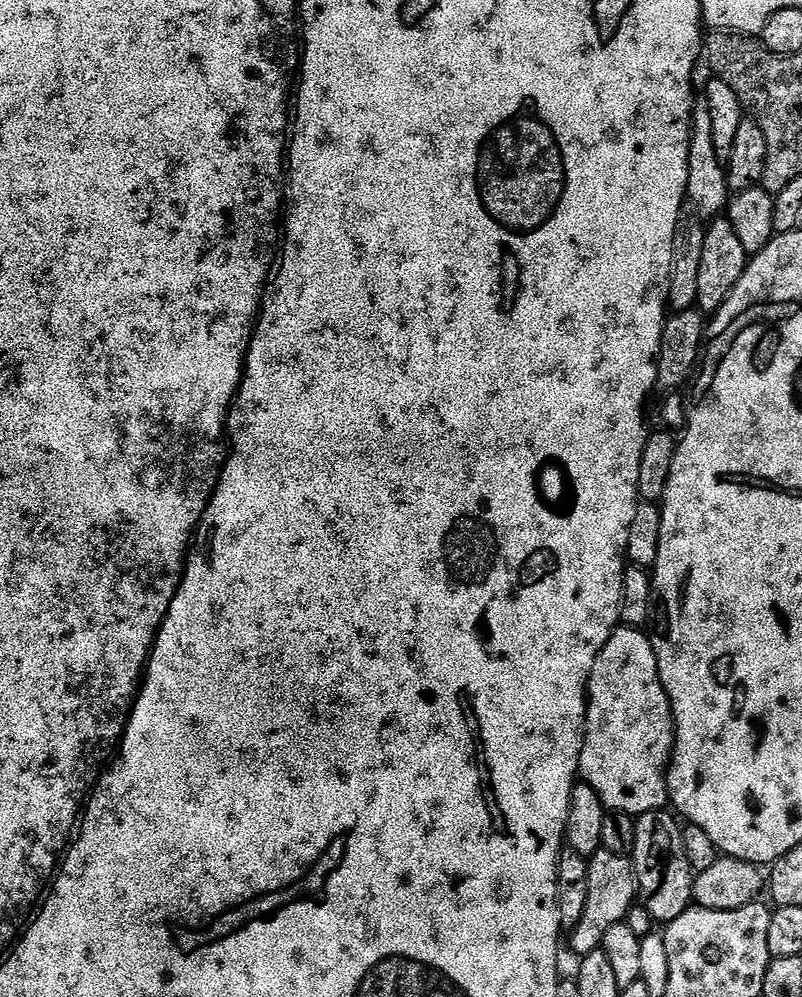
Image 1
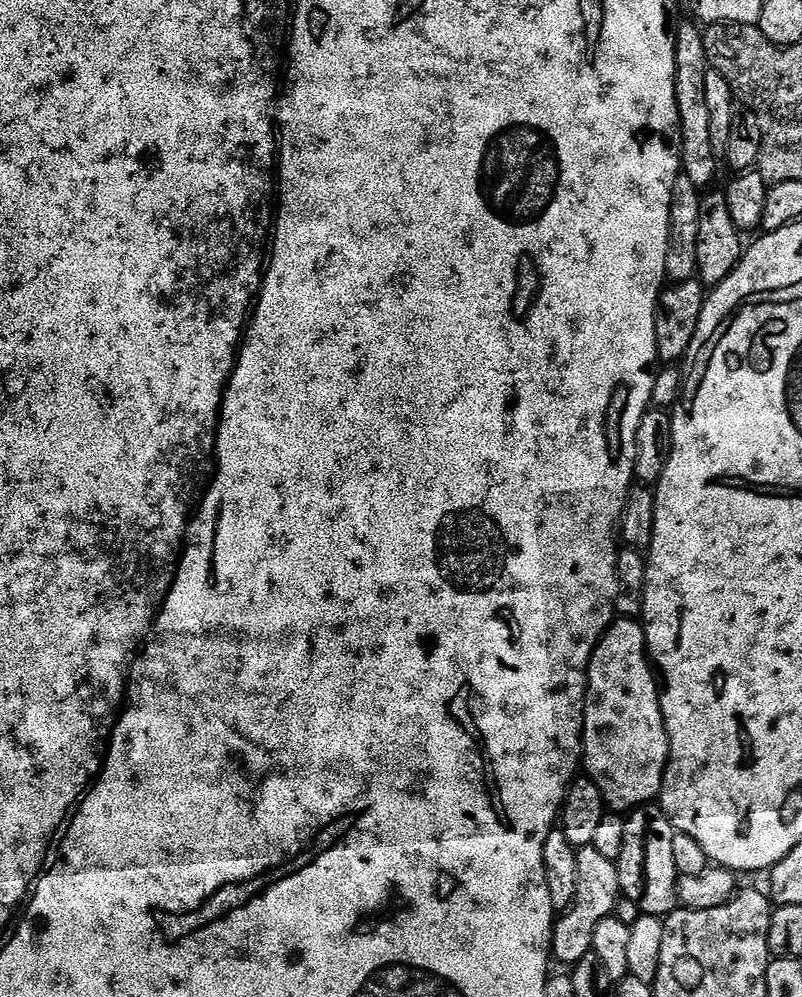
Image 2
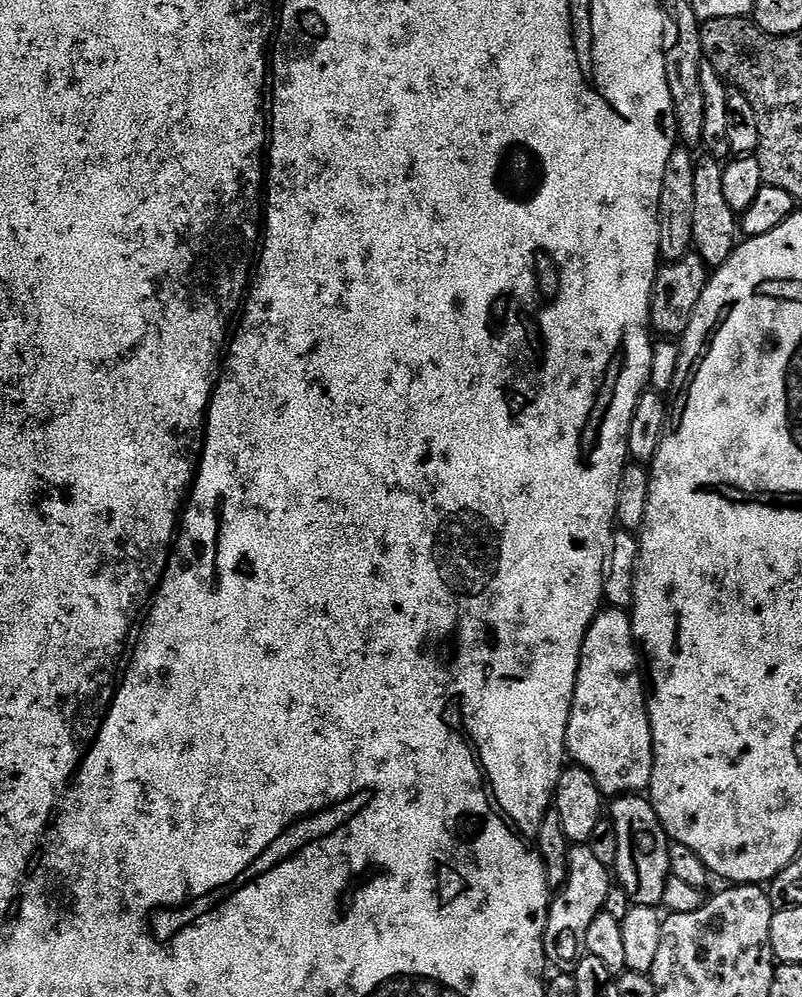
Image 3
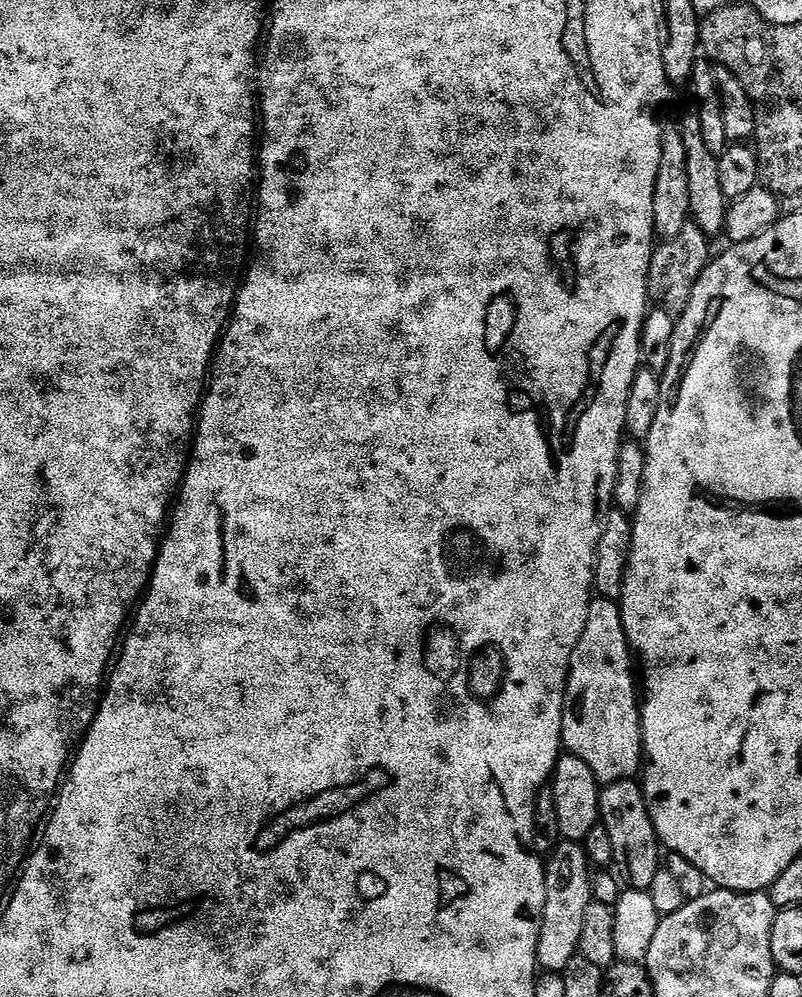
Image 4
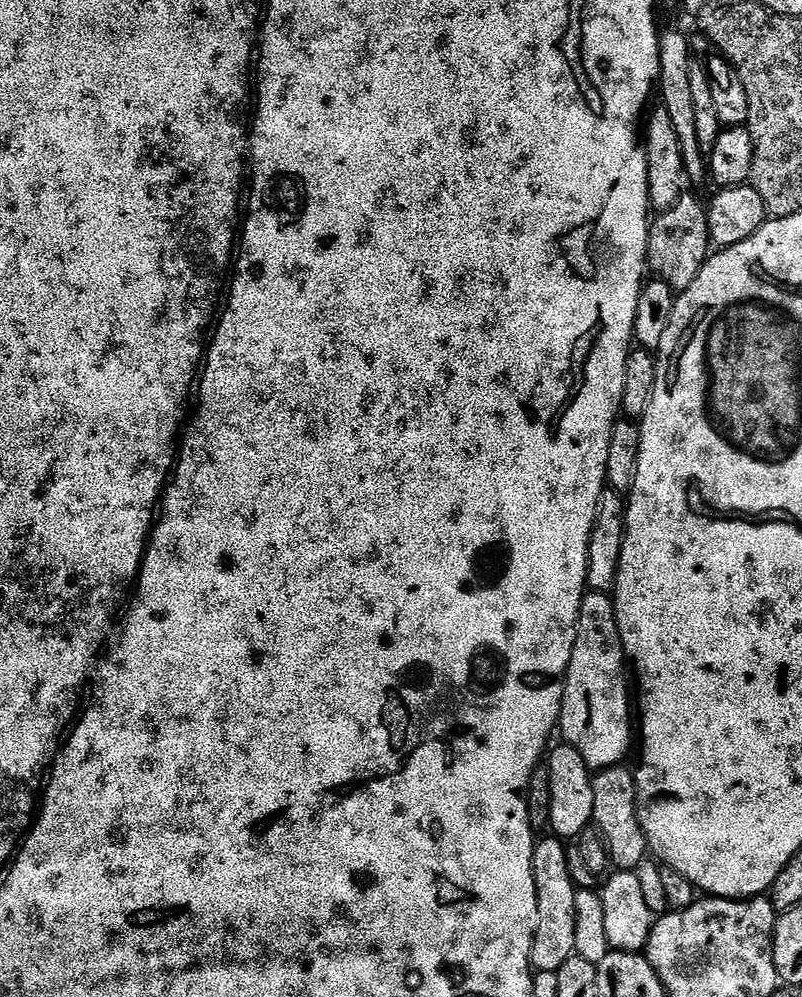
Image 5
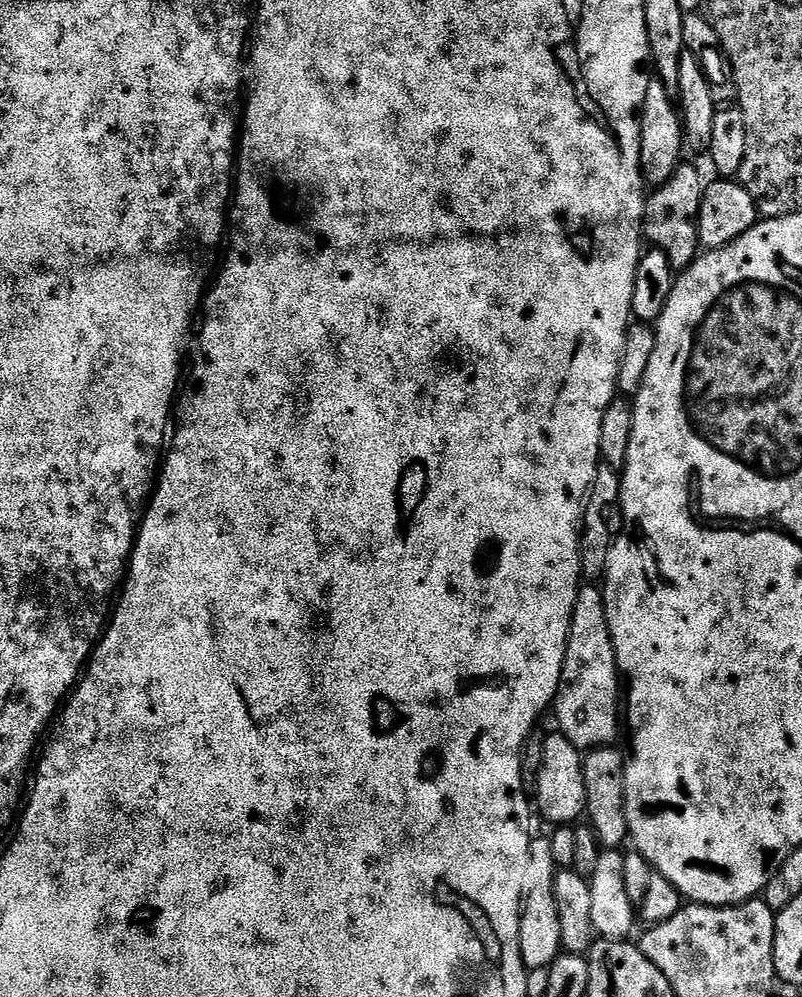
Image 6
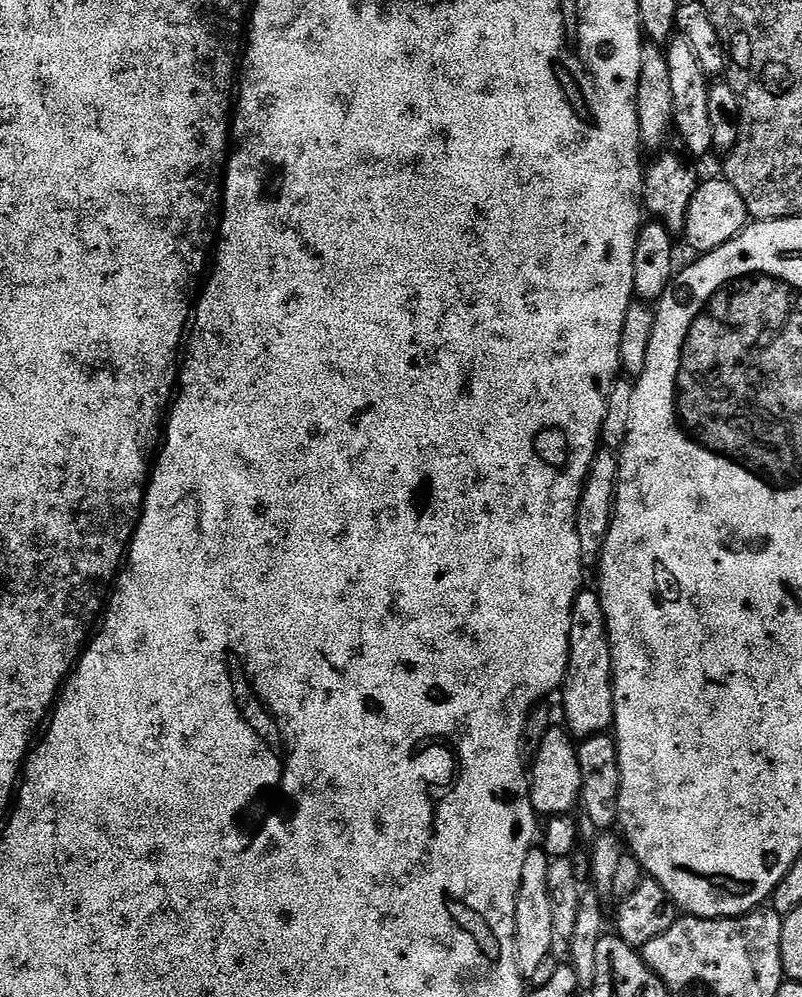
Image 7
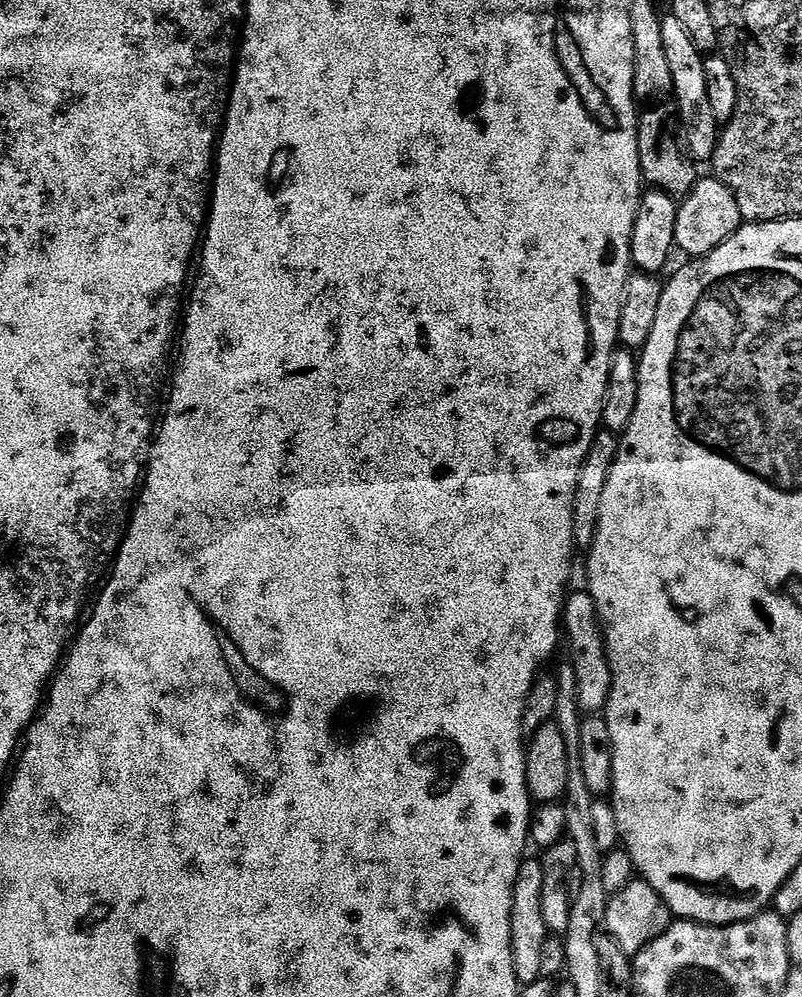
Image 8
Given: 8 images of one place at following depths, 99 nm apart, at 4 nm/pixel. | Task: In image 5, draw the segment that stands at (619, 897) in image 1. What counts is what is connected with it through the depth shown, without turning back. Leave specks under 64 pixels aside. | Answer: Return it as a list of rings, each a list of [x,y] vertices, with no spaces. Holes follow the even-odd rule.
[[[548,834],[545,840],[536,840],[536,849],[532,865],[534,866],[534,882],[538,894],[538,926],[532,943],[532,966],[537,973],[555,972],[569,960],[576,951],[574,946],[574,920],[576,918],[577,887],[570,874],[570,852],[567,852],[565,841],[555,834]]]

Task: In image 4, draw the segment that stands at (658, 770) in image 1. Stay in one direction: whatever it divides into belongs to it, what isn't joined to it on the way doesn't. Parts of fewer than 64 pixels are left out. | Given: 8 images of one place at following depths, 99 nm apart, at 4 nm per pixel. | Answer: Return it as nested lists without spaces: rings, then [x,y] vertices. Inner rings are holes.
[[[593,599],[588,606],[582,638],[578,638],[570,662],[568,685],[564,691],[562,738],[563,747],[571,755],[582,758],[582,762],[594,770],[594,778],[601,785],[631,780],[642,768],[641,701],[632,668],[634,672],[634,653],[628,647],[619,603]]]

